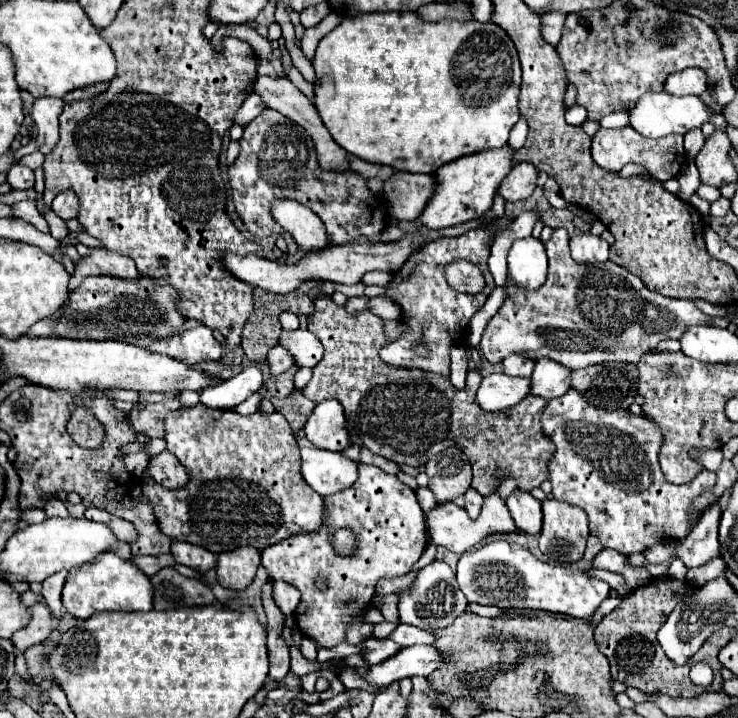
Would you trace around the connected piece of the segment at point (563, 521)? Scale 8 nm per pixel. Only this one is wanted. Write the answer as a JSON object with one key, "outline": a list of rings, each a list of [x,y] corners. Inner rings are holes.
{"outline":[[[543,502],[543,528],[539,534],[539,550],[557,564],[573,564],[583,558],[589,536],[587,514],[583,510],[559,502]]]}

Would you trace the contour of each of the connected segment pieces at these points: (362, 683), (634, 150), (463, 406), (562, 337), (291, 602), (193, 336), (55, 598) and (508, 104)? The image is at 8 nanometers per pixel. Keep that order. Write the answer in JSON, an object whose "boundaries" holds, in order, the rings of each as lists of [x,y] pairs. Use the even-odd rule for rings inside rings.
{"boundaries":[[[[347,667],[340,674],[339,679],[347,690],[359,689],[367,690],[367,692],[381,692],[383,688],[373,688],[366,680],[363,680],[354,669]]],[[[629,126],[617,128],[617,130],[601,128],[593,138],[591,154],[593,154],[593,160],[607,172],[619,172],[625,164],[635,162],[635,164],[641,164],[653,178],[657,178],[661,182],[675,178],[681,172],[683,164],[687,162],[681,134],[671,134],[671,136],[651,140],[651,138],[643,138],[639,132],[631,130]]],[[[331,296],[317,298],[313,306],[315,310],[307,318],[307,328],[321,340],[321,344],[325,346],[325,354],[323,354],[323,360],[313,368],[313,376],[309,384],[303,388],[303,396],[316,404],[326,399],[341,402],[353,434],[357,434],[363,440],[363,446],[369,448],[373,454],[379,454],[401,466],[419,468],[419,466],[425,466],[429,458],[439,454],[441,448],[455,444],[467,454],[473,474],[471,486],[479,490],[479,494],[483,496],[495,490],[497,468],[503,468],[507,476],[515,478],[519,482],[519,488],[525,492],[541,486],[541,482],[547,480],[547,462],[553,458],[555,446],[541,430],[541,414],[543,414],[543,408],[547,406],[545,398],[529,394],[519,406],[513,406],[511,410],[501,410],[495,414],[485,412],[475,402],[477,388],[483,380],[479,370],[469,370],[465,388],[459,390],[449,382],[447,376],[431,374],[419,368],[387,366],[379,358],[379,350],[385,346],[383,320],[379,316],[371,314],[369,310],[359,312],[359,314],[349,314],[345,308],[337,306],[331,300]]],[[[555,228],[551,240],[544,242],[548,258],[548,274],[545,284],[539,290],[527,292],[517,289],[515,282],[507,275],[507,298],[499,312],[487,324],[479,348],[491,364],[503,362],[509,354],[521,354],[531,360],[549,356],[555,362],[579,370],[599,362],[623,360],[637,364],[643,354],[653,352],[661,340],[679,340],[689,326],[713,326],[713,318],[701,312],[693,300],[675,300],[655,294],[645,288],[645,284],[621,266],[605,262],[599,266],[577,264],[569,254],[569,236],[565,228]]],[[[273,582],[273,598],[285,616],[291,616],[299,604],[299,590],[287,582]]],[[[205,326],[193,328],[185,332],[185,336],[171,338],[175,346],[171,346],[171,354],[177,354],[181,360],[193,364],[199,364],[203,360],[219,360],[222,355],[222,345],[213,338],[213,332]]],[[[63,569],[45,579],[43,582],[43,598],[45,598],[45,604],[47,608],[51,610],[51,616],[53,618],[61,618],[63,614],[63,604],[61,600],[61,593],[65,580],[67,578],[68,571]]],[[[379,12],[379,14],[359,14],[353,18],[345,18],[335,30],[331,30],[325,38],[321,38],[315,56],[313,56],[313,66],[315,66],[315,108],[325,122],[327,130],[331,132],[333,140],[345,148],[349,154],[373,162],[373,164],[387,164],[393,166],[395,170],[403,172],[423,172],[423,174],[435,174],[437,168],[443,164],[457,160],[467,154],[475,154],[481,150],[493,150],[493,148],[503,148],[509,138],[509,130],[515,126],[519,120],[519,108],[517,108],[517,98],[519,98],[519,86],[521,86],[521,66],[519,66],[519,56],[517,50],[507,36],[503,28],[499,28],[493,22],[481,24],[477,20],[469,22],[459,22],[459,20],[439,20],[435,24],[423,22],[415,12]]]]}

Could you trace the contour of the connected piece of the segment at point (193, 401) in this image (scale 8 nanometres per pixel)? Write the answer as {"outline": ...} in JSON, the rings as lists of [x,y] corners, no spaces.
{"outline":[[[184,390],[179,394],[179,400],[182,408],[190,408],[196,406],[200,402],[200,395],[195,391]]]}

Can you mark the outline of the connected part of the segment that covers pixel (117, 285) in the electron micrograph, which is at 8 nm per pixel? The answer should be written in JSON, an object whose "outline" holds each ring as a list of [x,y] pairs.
{"outline":[[[87,276],[71,294],[63,316],[55,326],[59,338],[77,340],[123,340],[147,348],[153,340],[171,336],[183,330],[185,318],[175,312],[177,294],[169,286],[155,286],[149,278],[139,282],[123,282],[107,276]]]}

